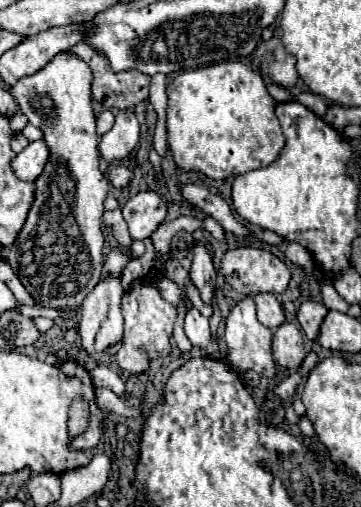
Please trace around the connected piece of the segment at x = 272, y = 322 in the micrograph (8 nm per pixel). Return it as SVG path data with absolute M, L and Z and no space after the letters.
M258 293L254 297L256 311L258 311L258 321L270 329L276 329L284 323L284 309L276 295L272 293Z

